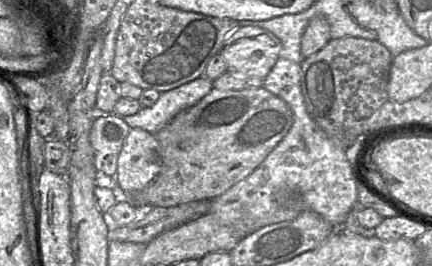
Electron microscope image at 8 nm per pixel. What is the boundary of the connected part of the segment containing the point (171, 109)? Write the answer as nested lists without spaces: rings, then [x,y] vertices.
[[[201,76],[169,91],[160,92],[159,99],[150,107],[142,107],[137,113],[122,117],[130,128],[141,128],[152,134],[161,130],[178,112],[197,104],[213,88],[213,81]]]

